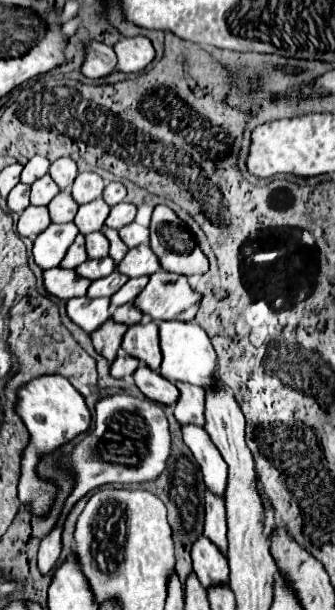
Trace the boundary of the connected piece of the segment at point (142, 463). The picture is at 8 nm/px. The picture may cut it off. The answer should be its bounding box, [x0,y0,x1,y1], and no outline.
[38,393,170,575]

